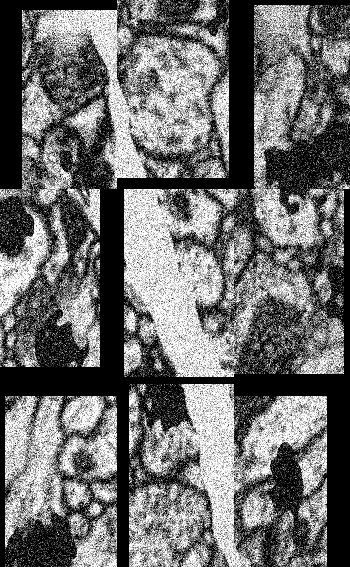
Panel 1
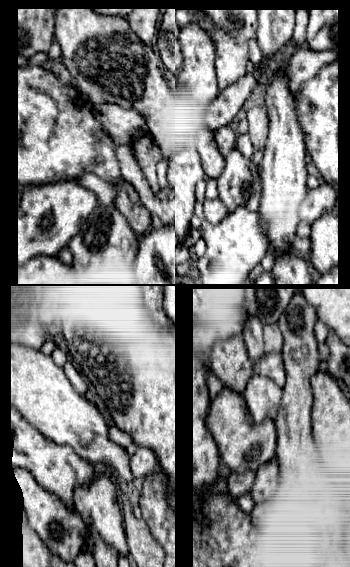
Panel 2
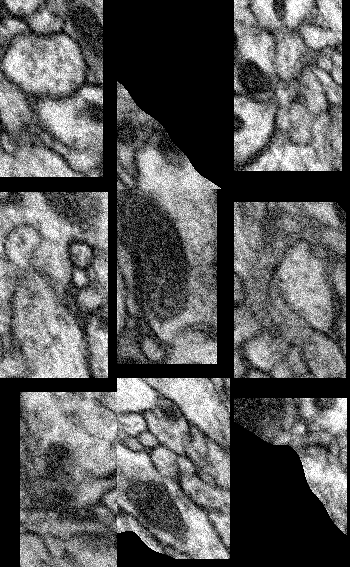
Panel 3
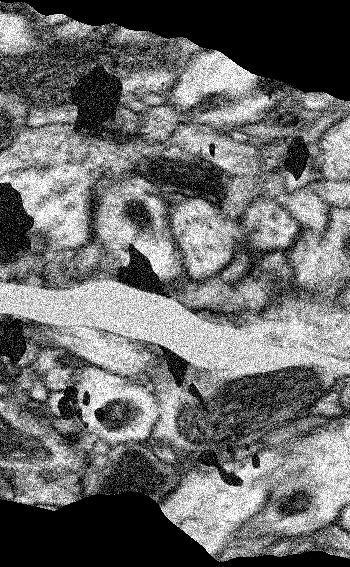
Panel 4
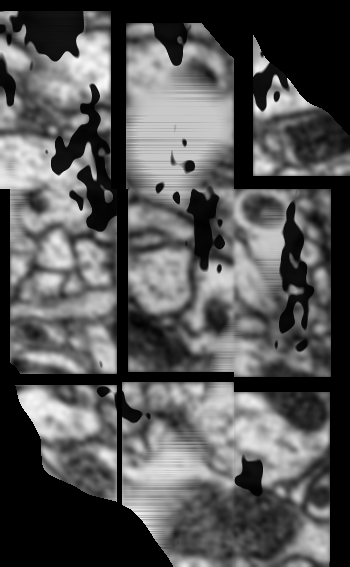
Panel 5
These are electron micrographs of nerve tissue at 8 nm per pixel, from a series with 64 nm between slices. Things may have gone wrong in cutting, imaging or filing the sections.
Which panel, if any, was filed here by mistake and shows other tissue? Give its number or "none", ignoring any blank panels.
none

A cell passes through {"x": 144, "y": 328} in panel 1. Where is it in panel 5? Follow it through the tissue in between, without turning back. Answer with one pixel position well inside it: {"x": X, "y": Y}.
{"x": 144, "y": 239}

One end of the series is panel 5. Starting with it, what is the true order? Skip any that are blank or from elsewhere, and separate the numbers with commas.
5, 4, 3, 2, 1

